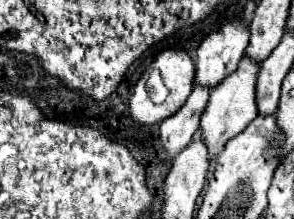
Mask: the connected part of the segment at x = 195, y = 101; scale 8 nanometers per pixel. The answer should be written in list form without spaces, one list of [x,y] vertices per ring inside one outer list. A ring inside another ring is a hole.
[[[194,86],[184,106],[176,114],[160,122],[160,140],[168,156],[176,156],[190,144],[194,132],[198,130],[198,120],[202,116],[202,108],[206,108],[208,98],[210,98],[210,88]]]

